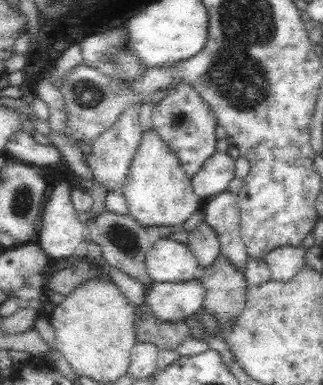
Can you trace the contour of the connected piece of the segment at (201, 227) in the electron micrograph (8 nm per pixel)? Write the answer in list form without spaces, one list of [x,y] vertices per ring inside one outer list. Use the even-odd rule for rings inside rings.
[[[205,221],[197,224],[196,228],[189,232],[185,245],[196,255],[200,270],[209,267],[211,262],[221,254],[218,235]]]

